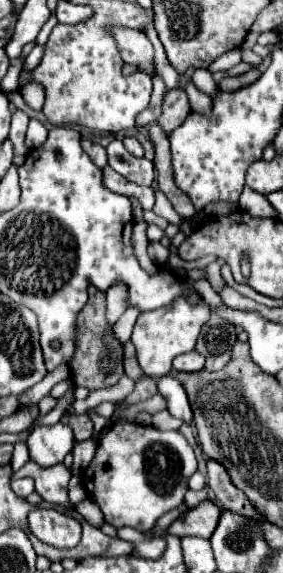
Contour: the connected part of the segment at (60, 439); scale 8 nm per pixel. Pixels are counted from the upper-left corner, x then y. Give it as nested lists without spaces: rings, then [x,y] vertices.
[[[52,425],[52,427],[36,427],[26,439],[30,459],[40,467],[54,467],[62,463],[64,457],[72,451],[74,437],[68,425]]]

